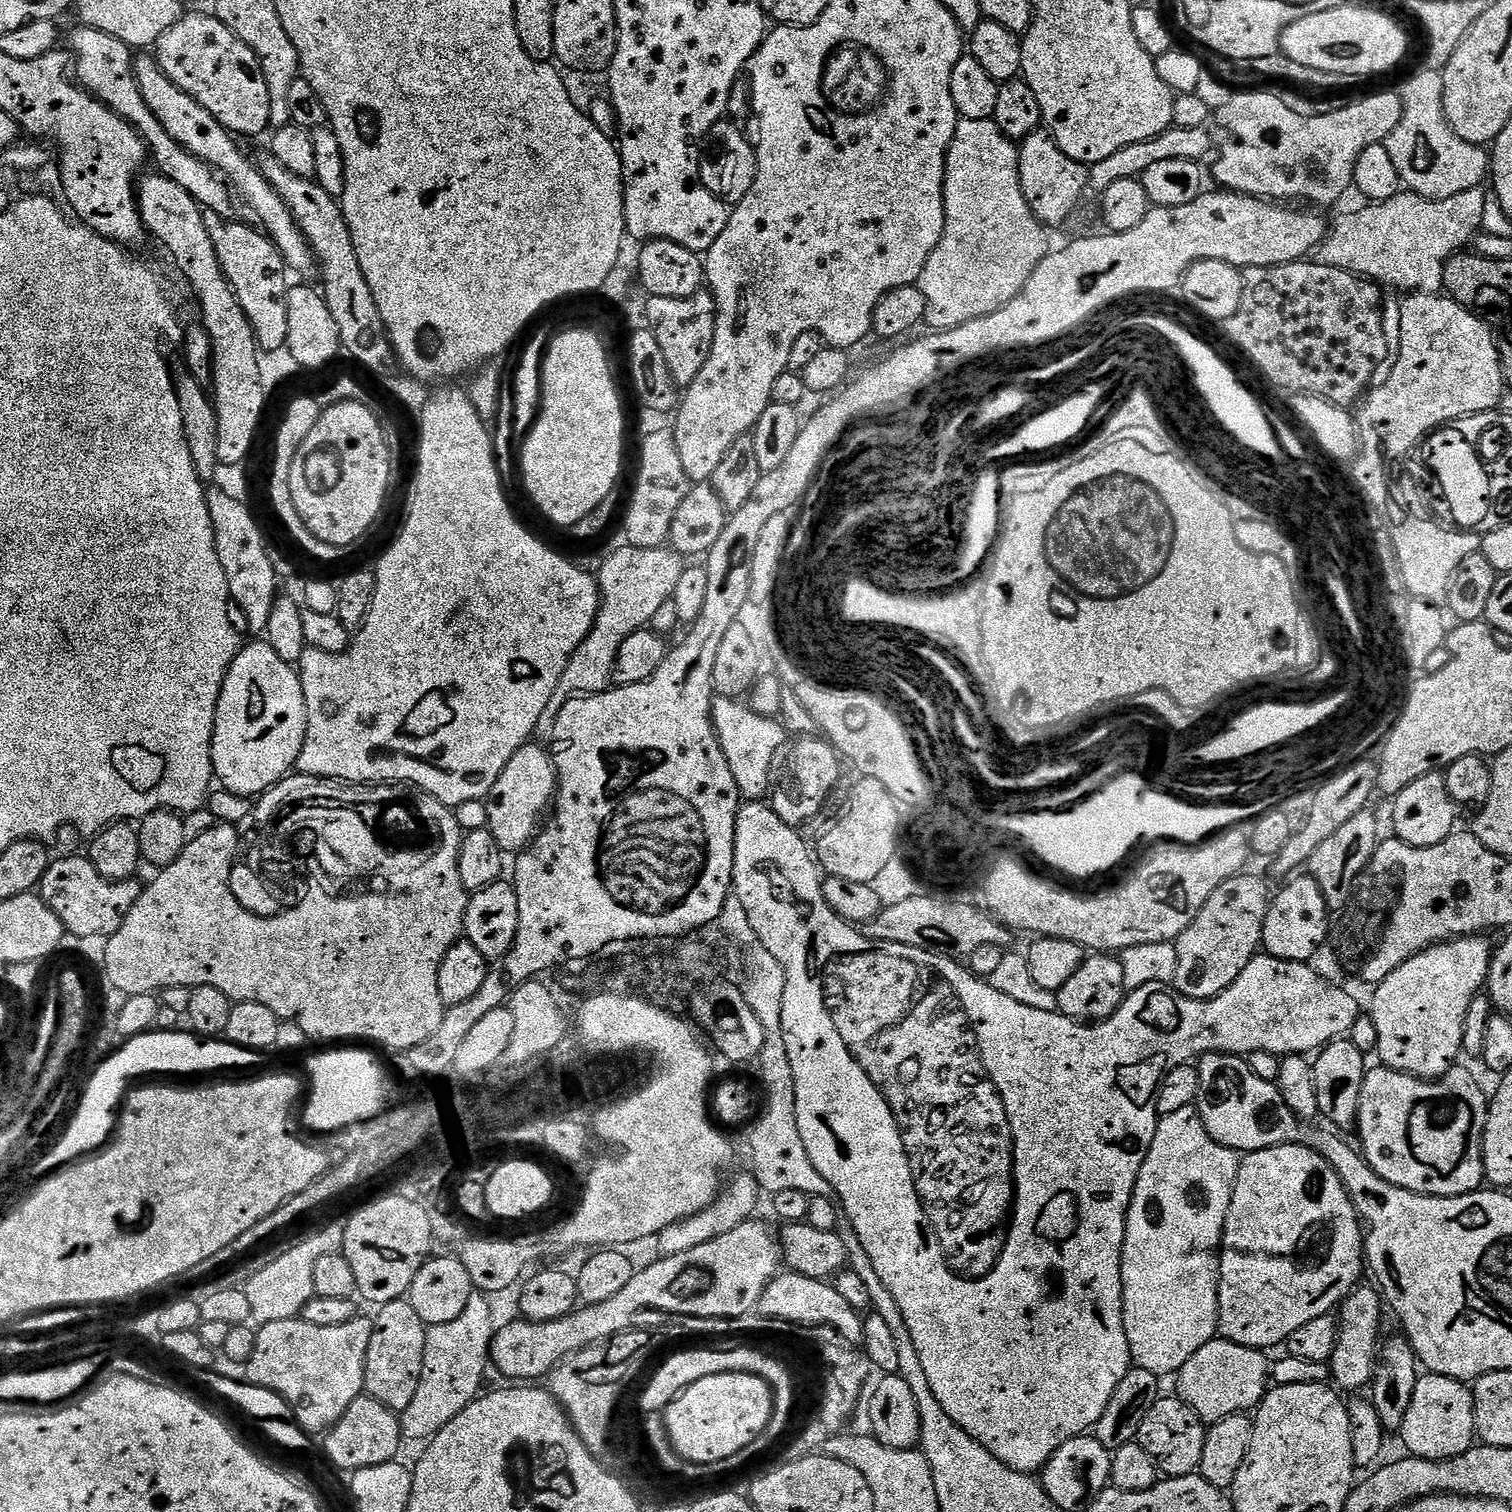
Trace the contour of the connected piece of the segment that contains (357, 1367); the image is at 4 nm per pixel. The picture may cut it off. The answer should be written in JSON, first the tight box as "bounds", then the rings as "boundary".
{"bounds":[246,1318,373,1434],"boundary":[[[357,1318],[342,1326],[310,1326],[310,1322],[301,1320],[283,1320],[270,1322],[257,1331],[254,1350],[246,1365],[247,1383],[276,1392],[292,1409],[297,1424],[309,1434],[327,1433],[346,1414],[350,1402],[354,1402],[365,1391],[364,1363],[367,1347],[370,1346],[373,1321]]]}

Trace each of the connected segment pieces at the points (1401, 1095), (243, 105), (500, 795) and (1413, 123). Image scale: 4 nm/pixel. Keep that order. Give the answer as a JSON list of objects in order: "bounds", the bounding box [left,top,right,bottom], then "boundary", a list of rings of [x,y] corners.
[{"bounds":[1355,1066,1489,1196],"boundary":[[[1383,1066],[1369,1067],[1364,1074],[1362,1082],[1362,1094],[1360,1095],[1360,1105],[1356,1115],[1355,1127],[1360,1128],[1359,1151],[1362,1153],[1364,1161],[1372,1167],[1386,1182],[1398,1186],[1402,1190],[1410,1190],[1416,1196],[1461,1196],[1471,1192],[1481,1191],[1485,1183],[1484,1178],[1484,1159],[1482,1158],[1482,1142],[1484,1141],[1484,1127],[1488,1117],[1489,1097],[1484,1096],[1480,1089],[1480,1084],[1461,1066],[1454,1066],[1450,1071],[1441,1076],[1438,1080],[1422,1080],[1419,1076],[1407,1076],[1404,1072],[1396,1072],[1393,1068]]]},{"bounds":[154,14,270,136],"boundary":[[[215,14],[181,15],[180,20],[156,40],[154,59],[178,90],[193,96],[198,106],[208,110],[233,136],[260,136],[269,131],[270,90],[266,87],[266,74],[262,74],[254,50]]]},{"bounds":[483,742,556,854],"boundary":[[[529,742],[520,748],[518,754],[514,754],[514,758],[510,758],[510,762],[506,762],[506,770],[502,770],[498,782],[494,782],[494,786],[488,791],[487,797],[483,801],[490,834],[494,834],[494,842],[498,842],[501,850],[508,854],[519,853],[532,843],[541,827],[542,817],[549,811],[556,795],[556,768],[552,764],[551,755],[545,749],[543,752],[539,747],[543,748],[539,743]]]},{"bounds":[1386,67,1490,200],"boundary":[[[1425,67],[1422,72],[1414,73],[1399,93],[1404,101],[1402,118],[1386,143],[1403,187],[1428,200],[1454,198],[1454,194],[1481,187],[1490,176],[1489,153],[1479,144],[1458,138],[1449,126],[1444,113],[1443,75]]]}]

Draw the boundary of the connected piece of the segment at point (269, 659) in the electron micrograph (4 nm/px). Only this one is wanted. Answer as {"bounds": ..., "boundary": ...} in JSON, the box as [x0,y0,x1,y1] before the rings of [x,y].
{"bounds":[212,643,307,798],"boundary":[[[245,643],[224,675],[214,718],[212,771],[219,787],[245,798],[263,796],[295,769],[307,729],[306,698],[302,694],[299,671],[291,663],[283,661],[268,643]]]}

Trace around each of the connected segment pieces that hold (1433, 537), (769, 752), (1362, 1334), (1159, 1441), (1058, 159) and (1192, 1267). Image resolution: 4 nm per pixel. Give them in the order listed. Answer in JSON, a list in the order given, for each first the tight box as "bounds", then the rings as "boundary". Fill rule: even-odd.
[{"bounds":[1391,524,1482,606],"boundary":[[[1403,524],[1391,529],[1393,546],[1396,548],[1396,562],[1404,579],[1404,591],[1409,597],[1425,600],[1425,605],[1440,606],[1447,601],[1448,583],[1454,578],[1454,570],[1462,558],[1481,551],[1482,540],[1475,531],[1444,532],[1435,525]]]},{"bounds":[712,696,786,802],"boundary":[[[716,696],[712,701],[712,724],[741,797],[750,802],[763,799],[770,790],[770,772],[776,752],[786,740],[781,721],[758,714],[751,705],[738,701],[735,697]]]},{"bounds":[1330,1287,1382,1389],"boundary":[[[1357,1287],[1356,1291],[1338,1309],[1340,1333],[1330,1361],[1330,1376],[1333,1381],[1337,1380],[1335,1383],[1341,1389],[1367,1389],[1371,1385],[1378,1345],[1382,1340],[1382,1335],[1380,1336],[1381,1293],[1375,1287],[1372,1287],[1373,1289],[1364,1287]]]},{"bounds":[1138,1395,1208,1477],"boundary":[[[1175,1395],[1166,1396],[1157,1398],[1146,1410],[1138,1443],[1165,1477],[1191,1476],[1202,1462],[1202,1446],[1208,1437],[1206,1425],[1186,1401]]]},{"bounds":[1019,130,1088,230],"boundary":[[[1047,130],[1031,132],[1019,141],[1020,181],[1022,194],[1030,206],[1033,217],[1049,229],[1055,230],[1076,212],[1080,199],[1088,192],[1088,168],[1070,158],[1056,144],[1056,139]]]},{"bounds":[1122,1107,1241,1378],"boundary":[[[1195,1107],[1177,1110],[1175,1114],[1166,1114],[1156,1122],[1154,1142],[1150,1142],[1150,1154],[1146,1154],[1146,1162],[1142,1162],[1142,1170],[1138,1174],[1138,1182],[1134,1186],[1132,1201],[1128,1207],[1128,1221],[1124,1235],[1124,1249],[1122,1250],[1122,1290],[1124,1291],[1124,1325],[1126,1338],[1130,1342],[1132,1363],[1142,1370],[1150,1370],[1150,1374],[1161,1378],[1171,1377],[1180,1371],[1206,1342],[1217,1339],[1220,1323],[1220,1254],[1219,1246],[1224,1239],[1224,1223],[1226,1214],[1230,1210],[1230,1198],[1234,1190],[1236,1175],[1240,1169],[1241,1157],[1232,1148],[1222,1146],[1210,1138],[1206,1126],[1202,1126],[1202,1118],[1196,1113]]]}]

